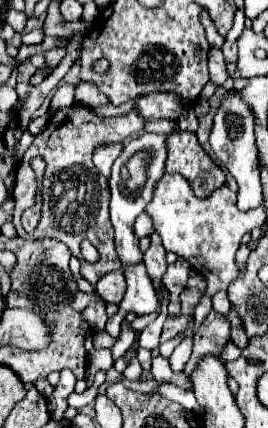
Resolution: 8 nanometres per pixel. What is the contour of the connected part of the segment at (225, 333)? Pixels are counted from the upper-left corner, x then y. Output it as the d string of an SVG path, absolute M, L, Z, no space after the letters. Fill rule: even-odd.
M210 311L206 321L200 325L198 333L194 335L192 357L190 357L184 373L190 375L194 371L194 367L202 361L202 357L212 355L216 359L222 359L222 351L228 341L230 341L230 327L228 327L226 317Z

